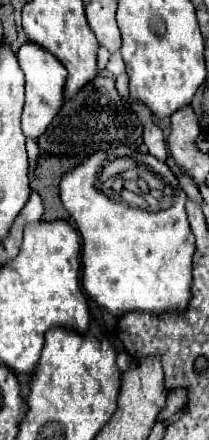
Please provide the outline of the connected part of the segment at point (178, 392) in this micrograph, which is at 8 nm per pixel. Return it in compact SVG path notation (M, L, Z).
M174 389L168 393L168 399L166 399L166 407L164 407L164 413L158 413L158 419L156 421L172 421L174 415L184 407L186 403L186 391L184 389Z

